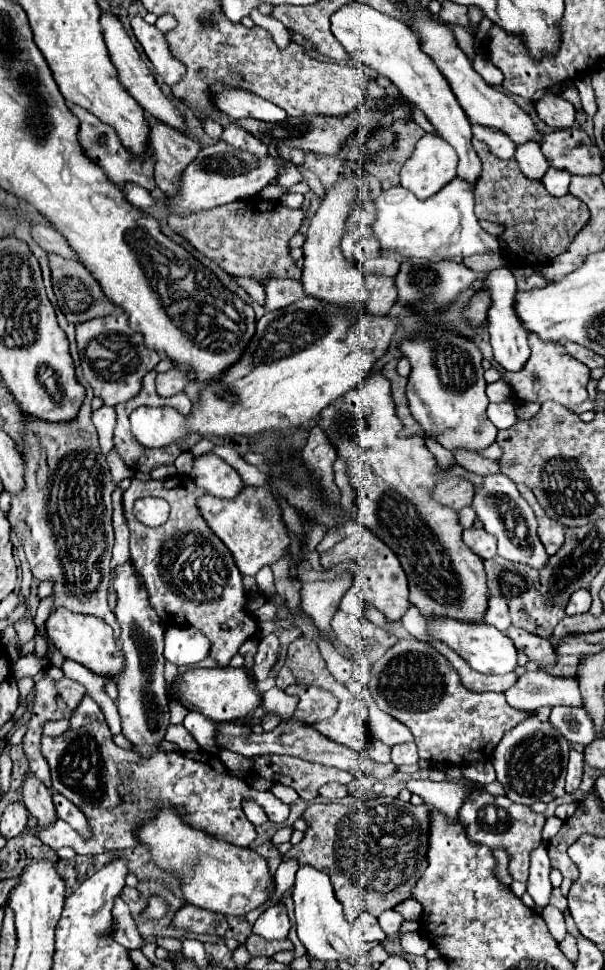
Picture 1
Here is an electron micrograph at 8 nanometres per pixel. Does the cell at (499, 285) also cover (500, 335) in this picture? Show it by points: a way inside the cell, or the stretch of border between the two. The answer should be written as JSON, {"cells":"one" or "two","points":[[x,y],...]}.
{"cells":"one","points":[[503,310]]}

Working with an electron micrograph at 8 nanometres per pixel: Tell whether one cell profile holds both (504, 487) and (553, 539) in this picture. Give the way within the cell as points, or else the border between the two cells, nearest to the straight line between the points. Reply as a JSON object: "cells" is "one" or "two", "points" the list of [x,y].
{"cells":"two","points":[[517,484],[519,493],[531,506],[536,515],[537,535],[545,551],[550,556]]}

